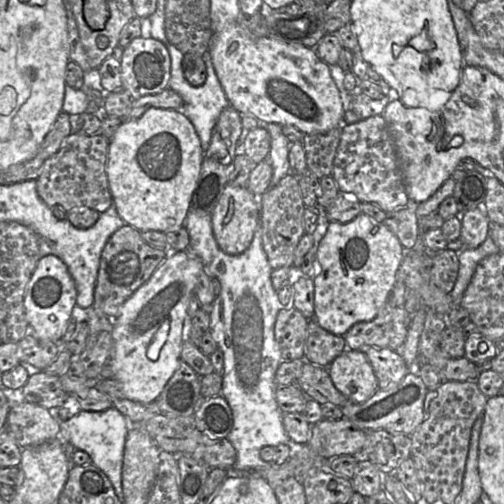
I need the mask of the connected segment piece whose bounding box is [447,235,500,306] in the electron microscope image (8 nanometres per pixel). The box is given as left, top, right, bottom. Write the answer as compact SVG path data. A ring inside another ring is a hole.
M489 235L476 249L464 249L460 239L448 242L447 248L458 252L459 272L450 296L454 305L460 306L463 295L471 282L479 262L500 251Z

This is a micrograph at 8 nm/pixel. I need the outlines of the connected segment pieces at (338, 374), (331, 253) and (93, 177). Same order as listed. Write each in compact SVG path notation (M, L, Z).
M345 349L327 370L336 389L352 403L367 401L379 389L374 370L363 351Z
M364 213L348 223L330 222L316 249L319 273L312 278L313 319L337 336L344 336L356 323L372 321L386 303L405 253L392 231Z
M70 134L60 148L45 160L36 179L37 193L51 208L61 206L69 212L78 208L91 208L99 213L113 203L106 174L109 140L102 135Z

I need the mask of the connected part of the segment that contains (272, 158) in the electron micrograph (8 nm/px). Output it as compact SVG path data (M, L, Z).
M259 122L259 127L265 128L270 135L270 151L267 160L273 170L270 183L270 187L273 187L290 173L288 154L291 142L283 134L282 126L279 124Z

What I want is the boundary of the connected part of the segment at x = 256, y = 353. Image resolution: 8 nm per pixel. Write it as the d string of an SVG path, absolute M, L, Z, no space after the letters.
M189 208L184 227L190 237L189 248L221 284L220 294L212 304L209 331L224 356L221 395L233 414L233 427L226 439L237 452L233 468L240 471L270 469L279 465L262 460L260 450L264 446L289 445L291 441L283 426L284 413L275 399L275 373L284 359L274 337L274 325L283 305L271 283L273 269L263 250L260 227L243 253L229 255L215 241L211 215Z

